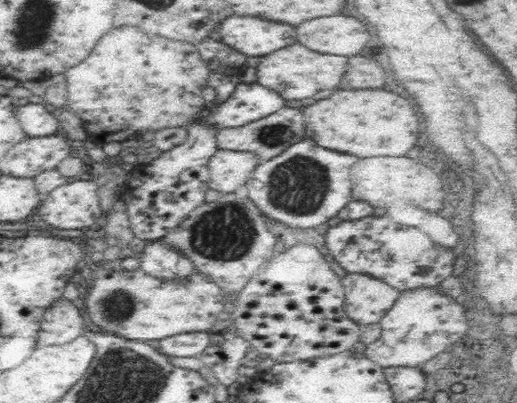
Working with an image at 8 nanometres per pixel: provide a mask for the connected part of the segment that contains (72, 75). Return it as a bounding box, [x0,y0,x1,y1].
[65,25,209,146]

